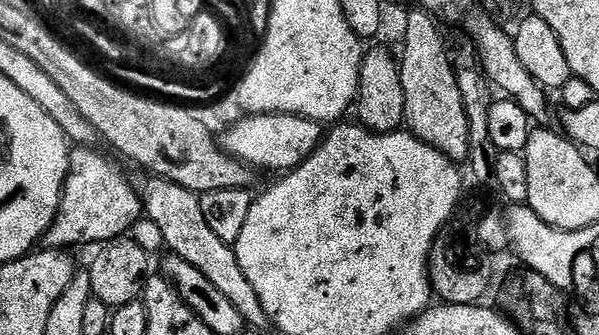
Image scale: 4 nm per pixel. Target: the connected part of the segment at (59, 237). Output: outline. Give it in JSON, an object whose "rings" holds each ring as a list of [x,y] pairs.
{"rings":[[[78,145],[70,152],[70,171],[66,175],[58,216],[44,236],[47,248],[75,249],[85,243],[108,243],[111,239],[125,236],[134,222],[143,218],[143,196],[108,156],[94,149],[90,145]]]}

